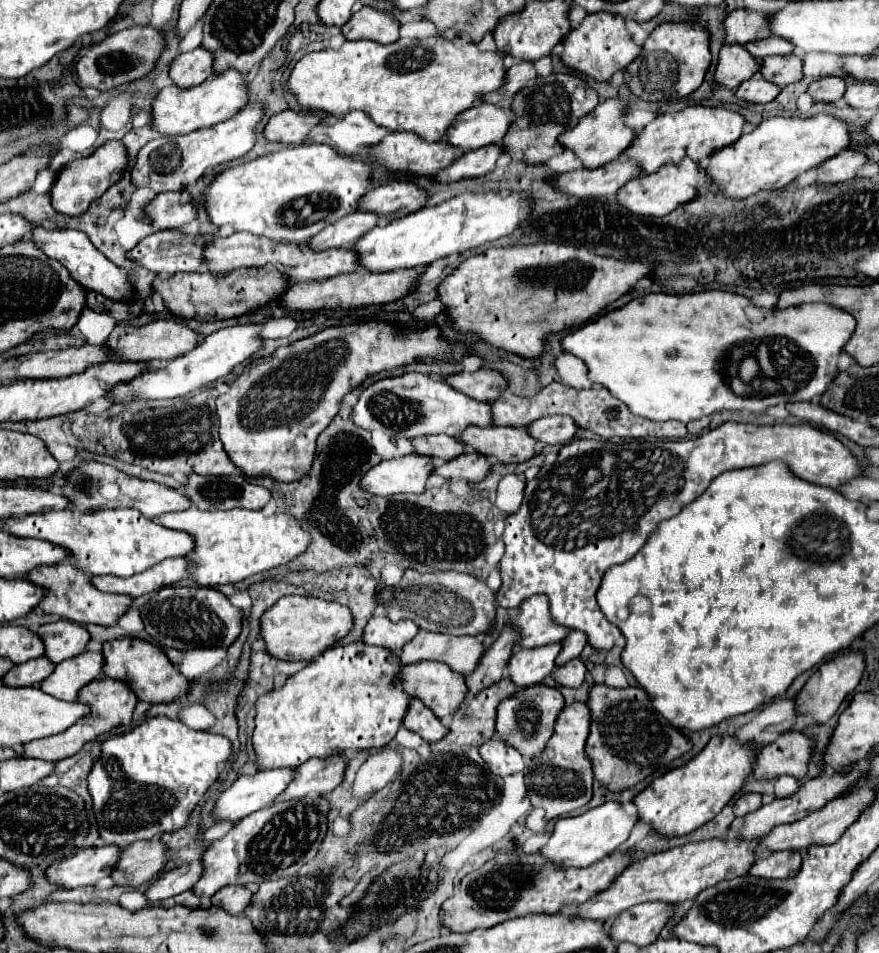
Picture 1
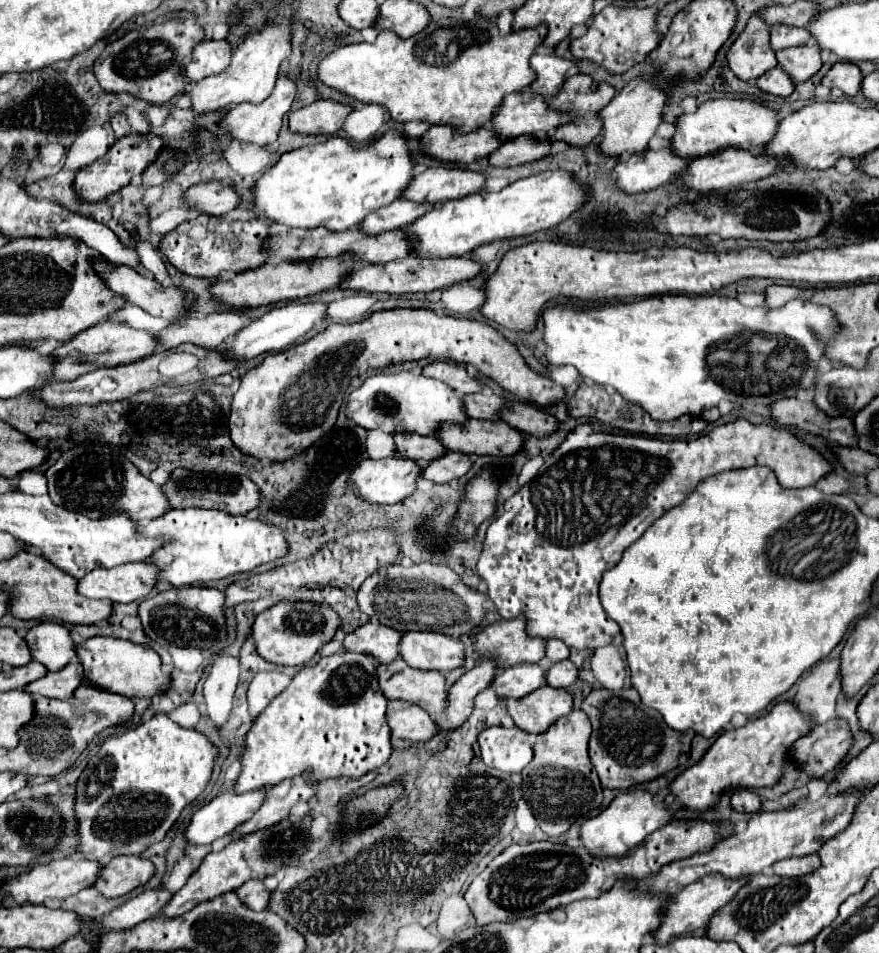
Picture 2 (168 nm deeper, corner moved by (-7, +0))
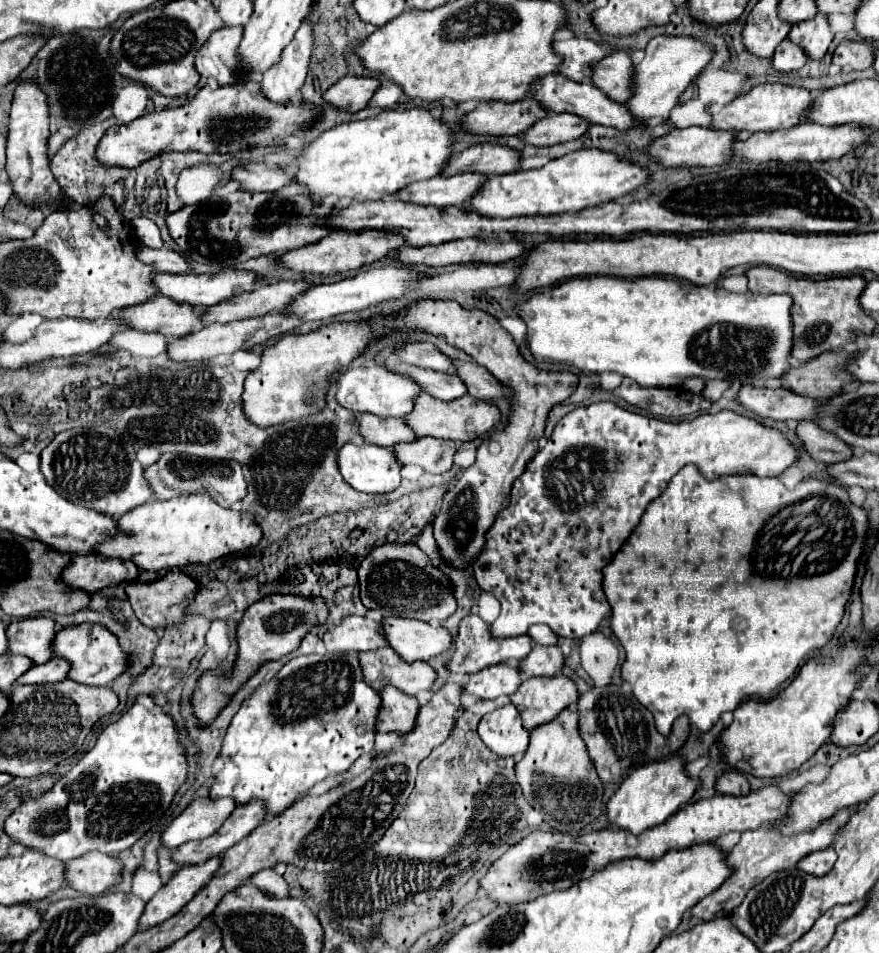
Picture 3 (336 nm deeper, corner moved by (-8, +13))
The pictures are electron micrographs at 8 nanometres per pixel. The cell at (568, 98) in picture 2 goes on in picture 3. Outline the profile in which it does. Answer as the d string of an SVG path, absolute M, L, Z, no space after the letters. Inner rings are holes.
M625 51L613 53L595 65L591 81L613 101L627 101L633 95L633 63Z

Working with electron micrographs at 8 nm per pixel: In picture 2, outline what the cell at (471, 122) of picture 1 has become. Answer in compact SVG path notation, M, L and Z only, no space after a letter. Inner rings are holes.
M520 90L508 94L494 112L492 132L498 134L500 140L508 140L522 134L548 134L560 122L564 122L564 118L560 118L560 114L552 114L544 106L544 96Z

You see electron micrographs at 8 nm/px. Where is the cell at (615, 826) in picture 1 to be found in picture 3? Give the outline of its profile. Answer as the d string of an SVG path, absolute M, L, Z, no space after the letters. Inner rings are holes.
M671 757L663 761L655 761L635 769L629 777L623 779L615 795L607 803L607 817L613 827L627 829L631 833L643 833L655 825L665 823L673 813L677 813L683 805L689 803L695 789L699 787L699 779L691 779L685 773L685 759Z

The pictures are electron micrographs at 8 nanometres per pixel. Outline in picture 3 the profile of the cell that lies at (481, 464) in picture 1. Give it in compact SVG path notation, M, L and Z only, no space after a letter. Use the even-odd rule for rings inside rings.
M419 437L411 443L393 445L393 453L401 465L419 465L429 473L445 473L453 465L455 441Z

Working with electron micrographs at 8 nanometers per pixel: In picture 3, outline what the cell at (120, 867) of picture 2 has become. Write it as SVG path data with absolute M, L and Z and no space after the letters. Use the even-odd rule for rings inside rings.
M87 853L65 863L65 883L83 895L101 895L117 883L121 867L117 857Z

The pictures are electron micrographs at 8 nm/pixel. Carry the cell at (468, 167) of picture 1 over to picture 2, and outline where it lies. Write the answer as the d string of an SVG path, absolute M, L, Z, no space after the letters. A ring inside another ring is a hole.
M518 136L518 138L506 140L504 146L494 150L488 156L488 162L494 168L510 168L510 166L534 162L538 158L544 158L546 154L550 154L548 140L538 140L534 136Z

